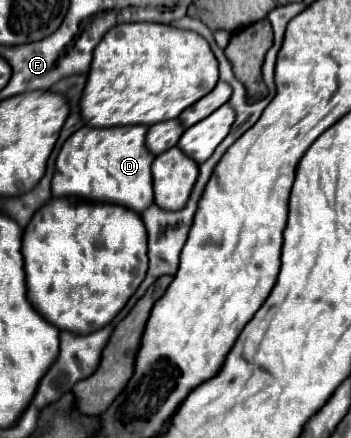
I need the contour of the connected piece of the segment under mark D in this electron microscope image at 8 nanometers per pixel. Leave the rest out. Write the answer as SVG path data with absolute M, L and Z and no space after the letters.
M145 125L91 129L81 127L61 147L57 155L57 171L51 181L53 197L85 197L125 205L137 213L153 205L151 163L153 153L145 147Z

